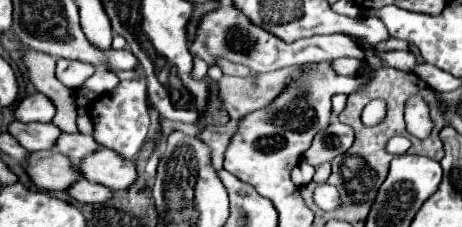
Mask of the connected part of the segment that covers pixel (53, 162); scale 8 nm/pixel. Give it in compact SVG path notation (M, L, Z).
M51 149L29 153L25 159L25 173L35 183L35 187L39 187L43 191L65 191L69 185L73 185L73 181L79 179L79 175L73 171L73 163L65 155L51 151Z

